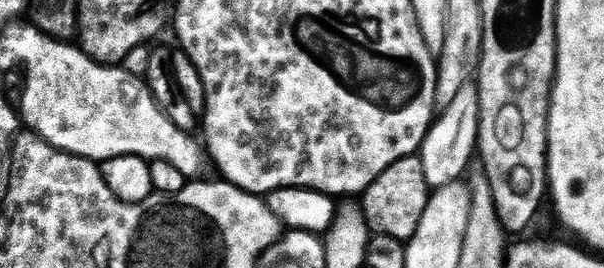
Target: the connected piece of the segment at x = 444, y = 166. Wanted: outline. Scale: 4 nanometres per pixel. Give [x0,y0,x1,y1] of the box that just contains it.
[419,80,480,187]

